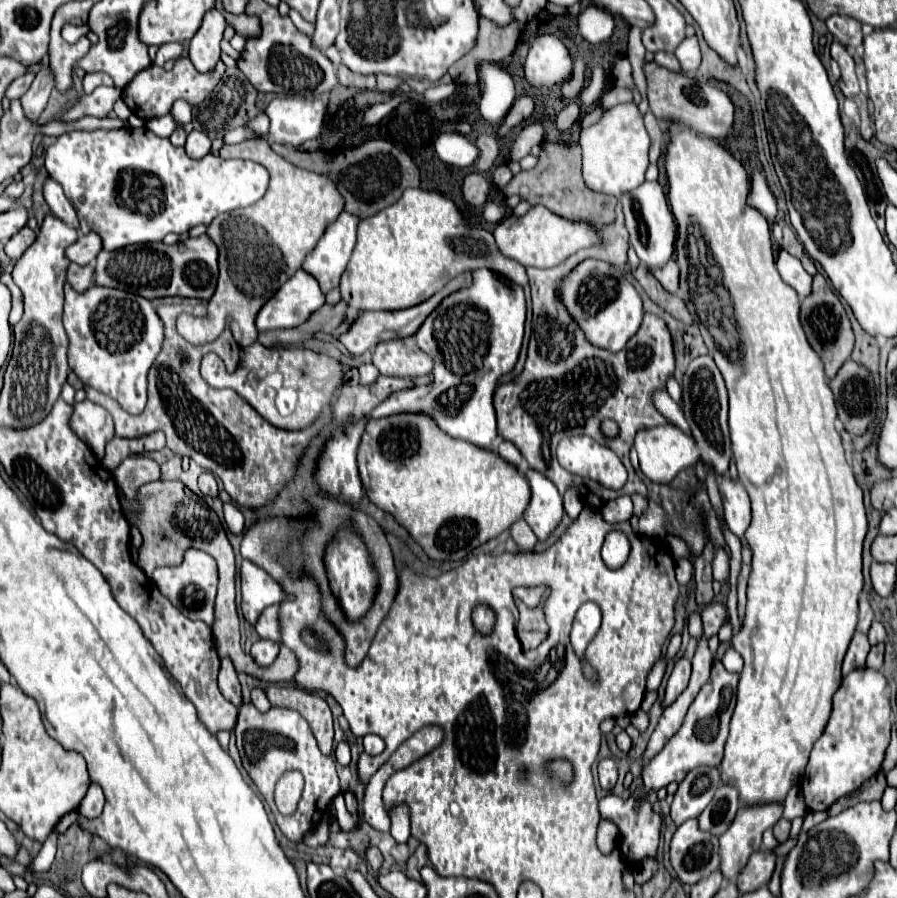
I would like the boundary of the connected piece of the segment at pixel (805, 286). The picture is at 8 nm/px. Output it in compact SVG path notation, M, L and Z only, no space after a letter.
M781 250L779 258L777 258L777 270L779 270L781 278L789 286L793 286L801 298L811 294L811 276L801 268L801 262L795 256Z

